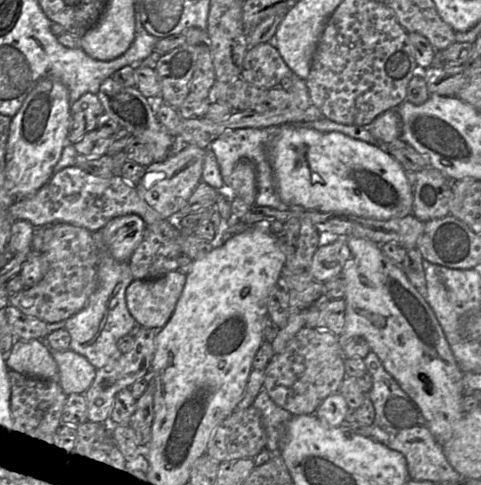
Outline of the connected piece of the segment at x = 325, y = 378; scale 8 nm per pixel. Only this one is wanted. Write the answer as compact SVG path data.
M304 327L278 354L273 355L265 369L263 389L282 409L296 415L313 415L322 401L339 392L346 377L340 339L333 333Z

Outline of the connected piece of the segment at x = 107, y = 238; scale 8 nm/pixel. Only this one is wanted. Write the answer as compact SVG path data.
M136 214L119 216L110 220L102 229L102 239L114 259L128 261L143 238L146 224Z

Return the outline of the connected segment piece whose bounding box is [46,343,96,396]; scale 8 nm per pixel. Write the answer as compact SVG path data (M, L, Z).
M47 343L46 347L57 364L59 384L63 392L67 396L70 394L84 395L95 378L96 369L85 357L69 349L54 350Z

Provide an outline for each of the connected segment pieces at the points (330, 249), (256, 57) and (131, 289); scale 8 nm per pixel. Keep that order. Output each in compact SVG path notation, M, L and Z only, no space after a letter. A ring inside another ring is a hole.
M338 238L332 243L322 243L315 251L308 273L314 281L324 283L340 276L350 258L347 238Z
M269 42L247 50L240 79L258 88L272 88L292 73L277 48Z
M171 271L149 280L133 280L126 289L129 313L141 327L156 330L167 324L182 294L186 274Z

